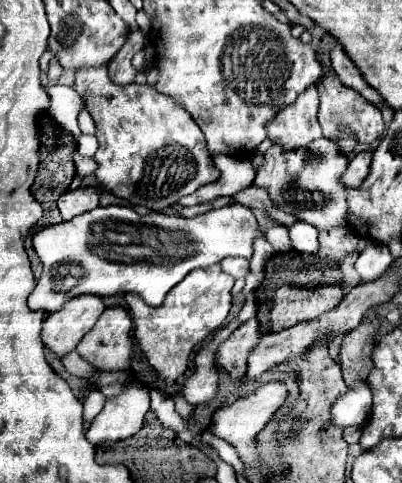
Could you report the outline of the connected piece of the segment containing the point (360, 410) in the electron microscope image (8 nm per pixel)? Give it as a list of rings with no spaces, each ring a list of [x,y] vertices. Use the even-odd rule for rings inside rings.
[[[354,382],[354,386],[350,386],[348,392],[334,402],[330,410],[332,424],[340,428],[362,426],[362,422],[366,422],[366,418],[370,416],[370,406],[372,406],[370,388],[364,382]]]

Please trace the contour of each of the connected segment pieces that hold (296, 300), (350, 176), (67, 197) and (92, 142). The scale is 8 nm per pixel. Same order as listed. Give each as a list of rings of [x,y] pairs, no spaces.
[[[326,284],[318,288],[282,286],[274,294],[270,332],[280,332],[304,320],[314,320],[338,308],[344,298],[344,284]]]
[[[368,150],[360,152],[358,156],[354,156],[348,166],[346,166],[346,172],[342,174],[342,182],[346,186],[360,186],[362,184],[362,178],[366,178],[368,174],[368,168],[370,168],[370,158],[372,154]]]
[[[80,186],[76,190],[68,190],[58,198],[58,208],[64,220],[72,220],[78,214],[90,212],[98,208],[98,192],[92,186]]]
[[[82,134],[78,138],[78,152],[82,156],[92,156],[98,148],[98,142],[96,142],[96,136],[88,136],[88,134]]]

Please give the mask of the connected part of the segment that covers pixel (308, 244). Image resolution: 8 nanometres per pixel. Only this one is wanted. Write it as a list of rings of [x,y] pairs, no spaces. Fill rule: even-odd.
[[[296,222],[288,228],[292,250],[296,252],[318,252],[318,230],[306,222]]]

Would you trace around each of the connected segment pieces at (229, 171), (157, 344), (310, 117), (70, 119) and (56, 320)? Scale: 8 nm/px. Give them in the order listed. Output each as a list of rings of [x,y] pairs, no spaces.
[[[214,156],[214,164],[220,172],[220,178],[200,186],[198,192],[178,200],[178,204],[182,206],[192,206],[192,204],[200,204],[200,202],[210,202],[218,196],[234,196],[238,192],[242,192],[244,188],[252,186],[254,182],[254,166],[250,158],[232,158],[232,156]]]
[[[210,266],[210,270],[192,270],[168,292],[164,304],[158,308],[142,302],[138,294],[126,294],[126,306],[134,322],[134,336],[160,378],[174,380],[182,376],[192,348],[224,324],[232,306],[232,286],[234,278],[224,274],[220,266]]]
[[[318,84],[304,90],[298,100],[286,108],[282,108],[274,120],[266,126],[268,138],[276,144],[282,144],[286,150],[306,146],[318,138],[322,138],[322,128],[316,118],[320,104]]]
[[[62,84],[48,86],[46,92],[48,92],[48,98],[50,98],[50,116],[64,130],[68,130],[74,138],[78,138],[80,136],[80,128],[78,128],[76,116],[84,108],[84,102],[82,102],[80,94],[72,86],[62,86]]]
[[[82,294],[68,300],[62,310],[50,314],[42,324],[42,342],[56,356],[64,356],[76,348],[84,334],[88,334],[102,312],[106,310],[104,298]]]

